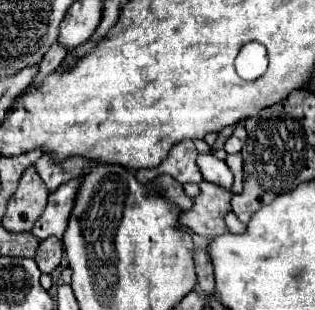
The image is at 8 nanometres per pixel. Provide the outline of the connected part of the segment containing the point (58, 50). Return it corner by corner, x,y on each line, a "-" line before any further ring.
53,43
53,45
51,45
51,51
47,51
47,55
45,55
43,61
41,61
39,75
37,75
35,81
29,85
29,89
31,89
31,87
37,87
51,71
55,71
55,69
61,65
61,61
65,59
67,53
69,53
69,51
67,51
65,47
59,47
59,43

